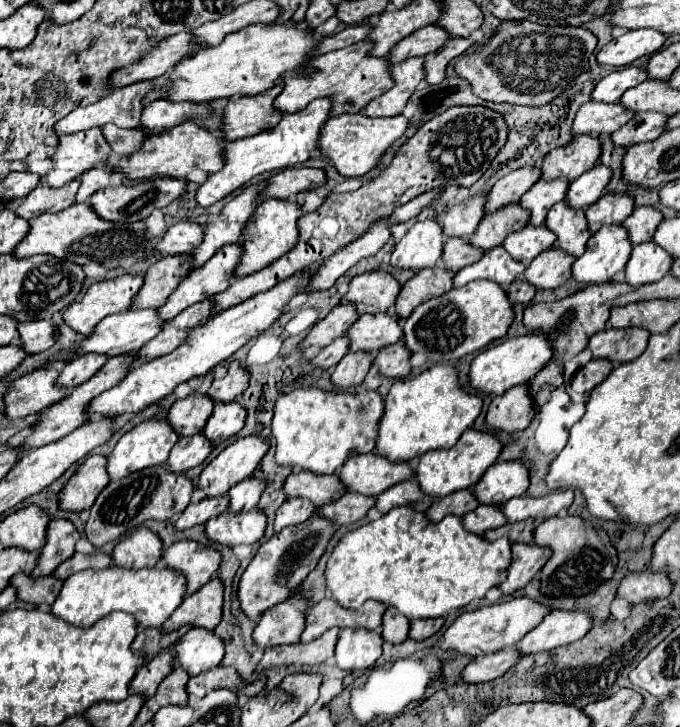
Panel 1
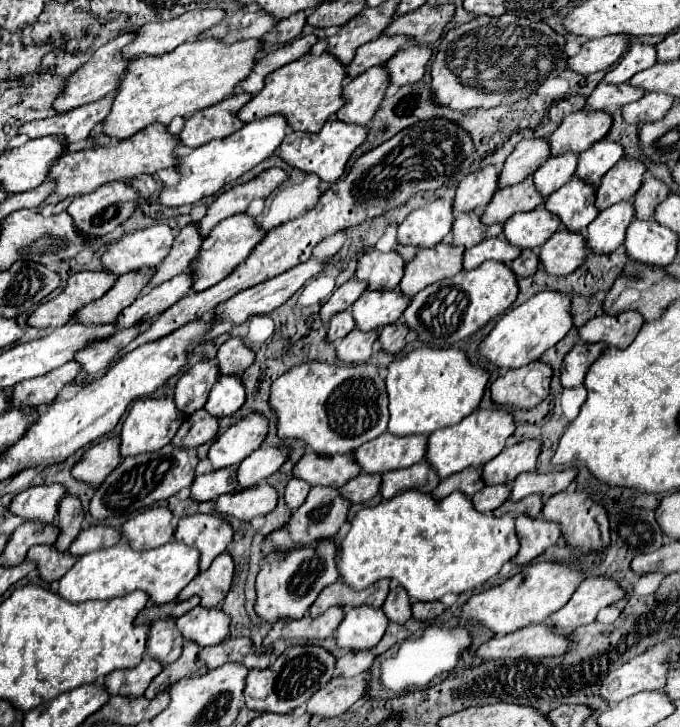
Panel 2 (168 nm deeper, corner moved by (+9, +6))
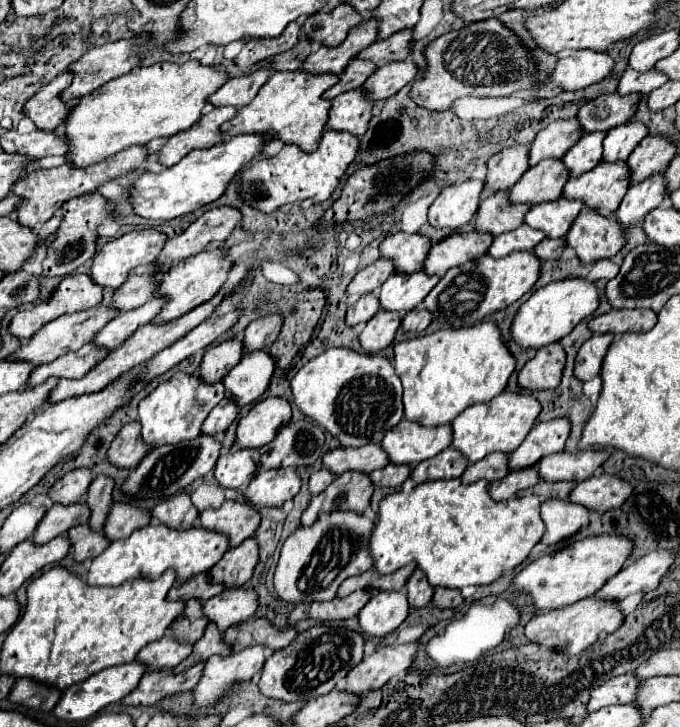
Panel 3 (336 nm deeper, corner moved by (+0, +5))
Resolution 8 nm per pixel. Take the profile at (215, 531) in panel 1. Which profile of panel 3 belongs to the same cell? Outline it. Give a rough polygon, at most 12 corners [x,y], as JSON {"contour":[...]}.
{"contour":[[294,469],[262,471],[244,497],[258,507],[282,507],[298,493]]}

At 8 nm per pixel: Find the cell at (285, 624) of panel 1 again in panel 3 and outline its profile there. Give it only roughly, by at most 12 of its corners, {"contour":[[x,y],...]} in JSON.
{"contour":[[320,515],[282,545],[274,589],[286,603],[336,597],[372,567],[374,519]]}

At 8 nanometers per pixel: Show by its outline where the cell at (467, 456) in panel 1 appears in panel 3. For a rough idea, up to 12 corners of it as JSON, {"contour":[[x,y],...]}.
{"contour":[[502,393],[452,421],[452,447],[476,463],[512,453],[540,403]]}

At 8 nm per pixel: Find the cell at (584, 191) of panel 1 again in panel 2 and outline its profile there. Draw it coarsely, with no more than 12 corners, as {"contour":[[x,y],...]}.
{"contour":[[603,138],[579,156],[575,174],[597,184],[623,146]]}

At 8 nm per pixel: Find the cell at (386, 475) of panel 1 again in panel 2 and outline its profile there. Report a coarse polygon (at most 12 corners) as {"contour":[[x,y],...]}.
{"contour":[[427,436],[365,442],[353,458],[367,474],[409,468],[425,458]]}

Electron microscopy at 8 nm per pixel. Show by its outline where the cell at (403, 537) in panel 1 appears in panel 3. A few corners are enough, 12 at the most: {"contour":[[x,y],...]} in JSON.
{"contour":[[428,481],[380,501],[378,575],[416,563],[434,589],[518,567],[544,523],[534,495]]}

